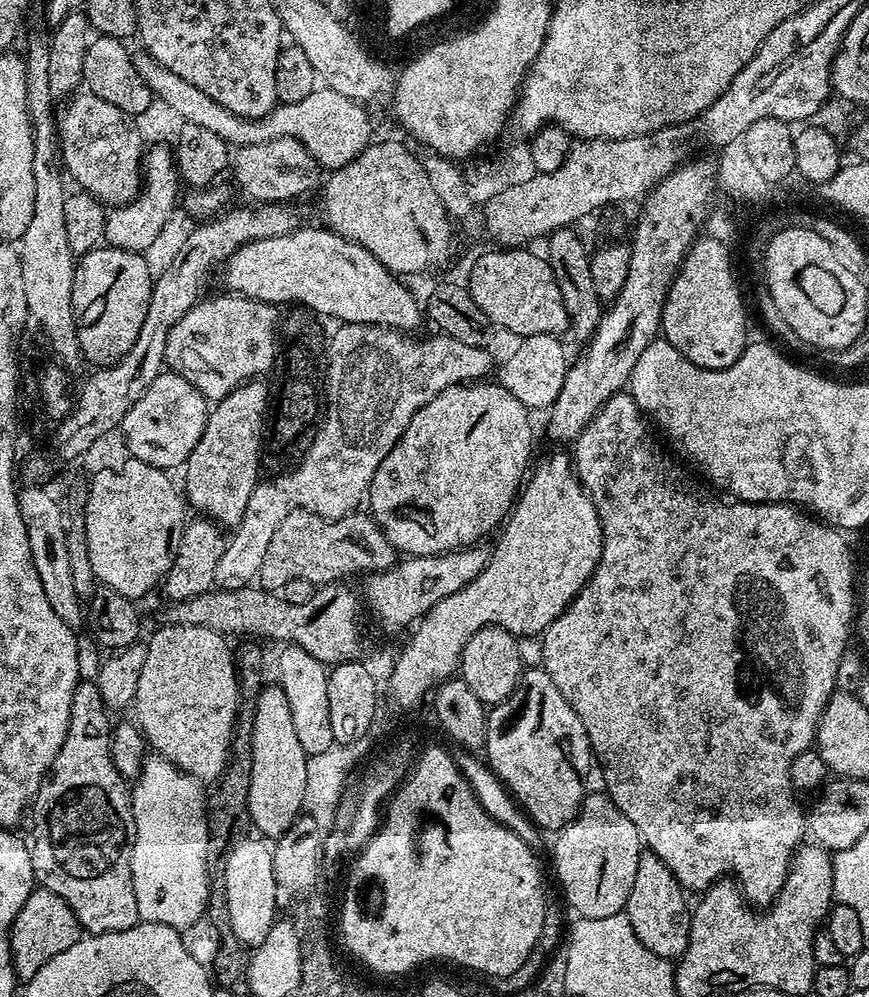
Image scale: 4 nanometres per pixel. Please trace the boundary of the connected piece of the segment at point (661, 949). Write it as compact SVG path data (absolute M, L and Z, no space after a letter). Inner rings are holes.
M641 851L638 874L634 877L634 890L630 890L624 911L630 918L630 926L634 926L638 942L642 942L646 950L669 962L675 961L684 953L690 938L692 914L690 904L684 901L684 896L685 889L672 877L672 871L652 851Z

